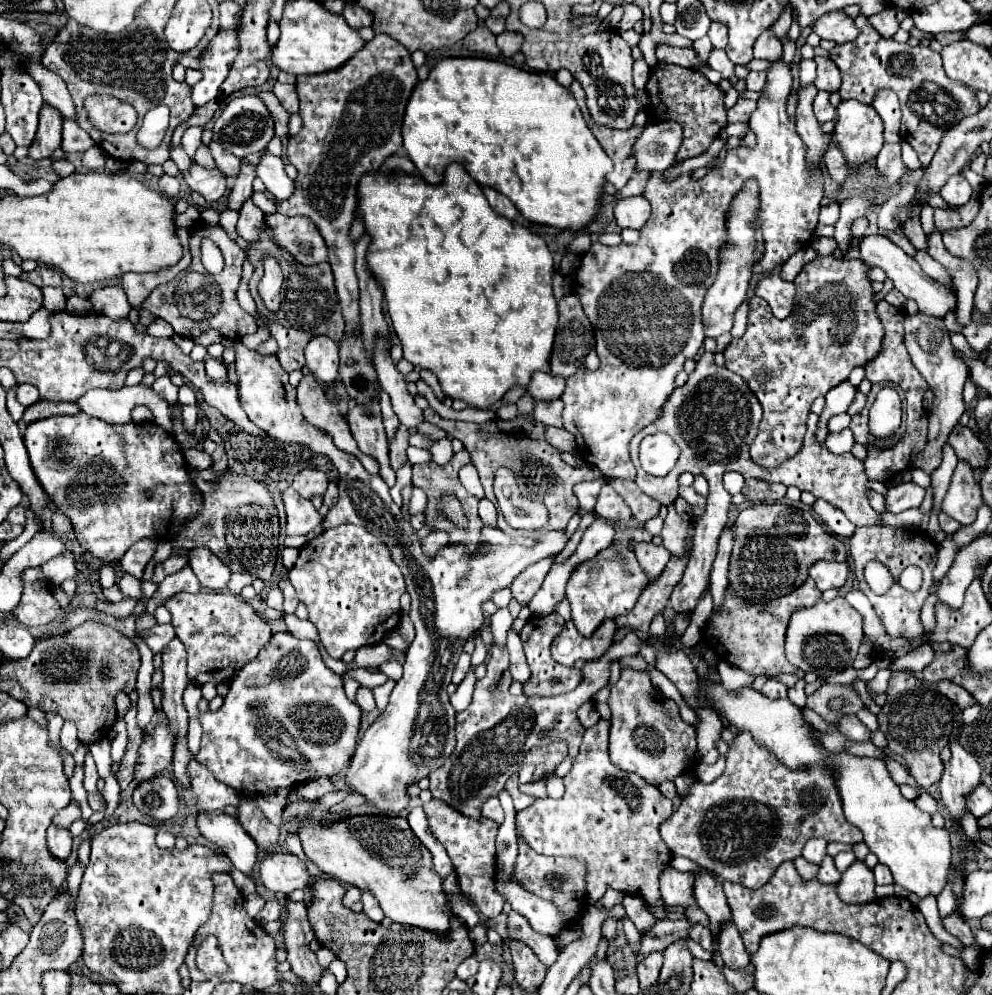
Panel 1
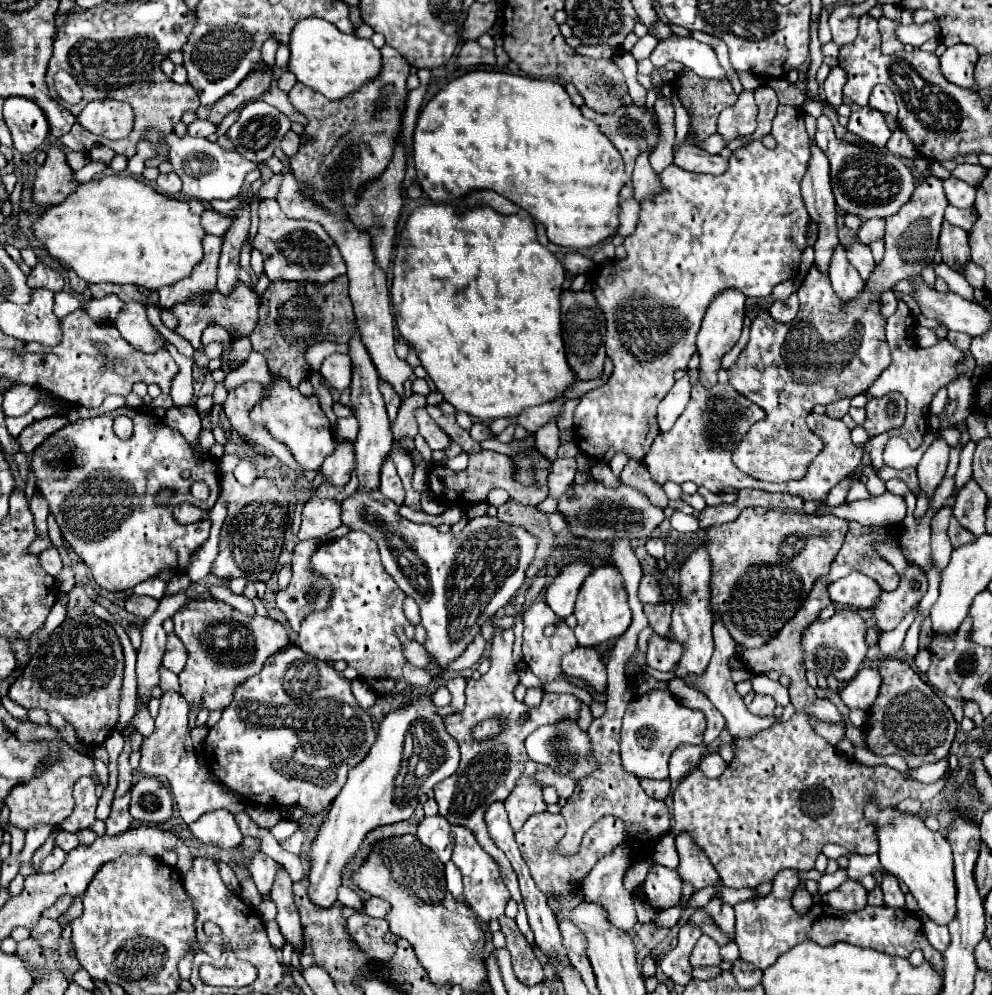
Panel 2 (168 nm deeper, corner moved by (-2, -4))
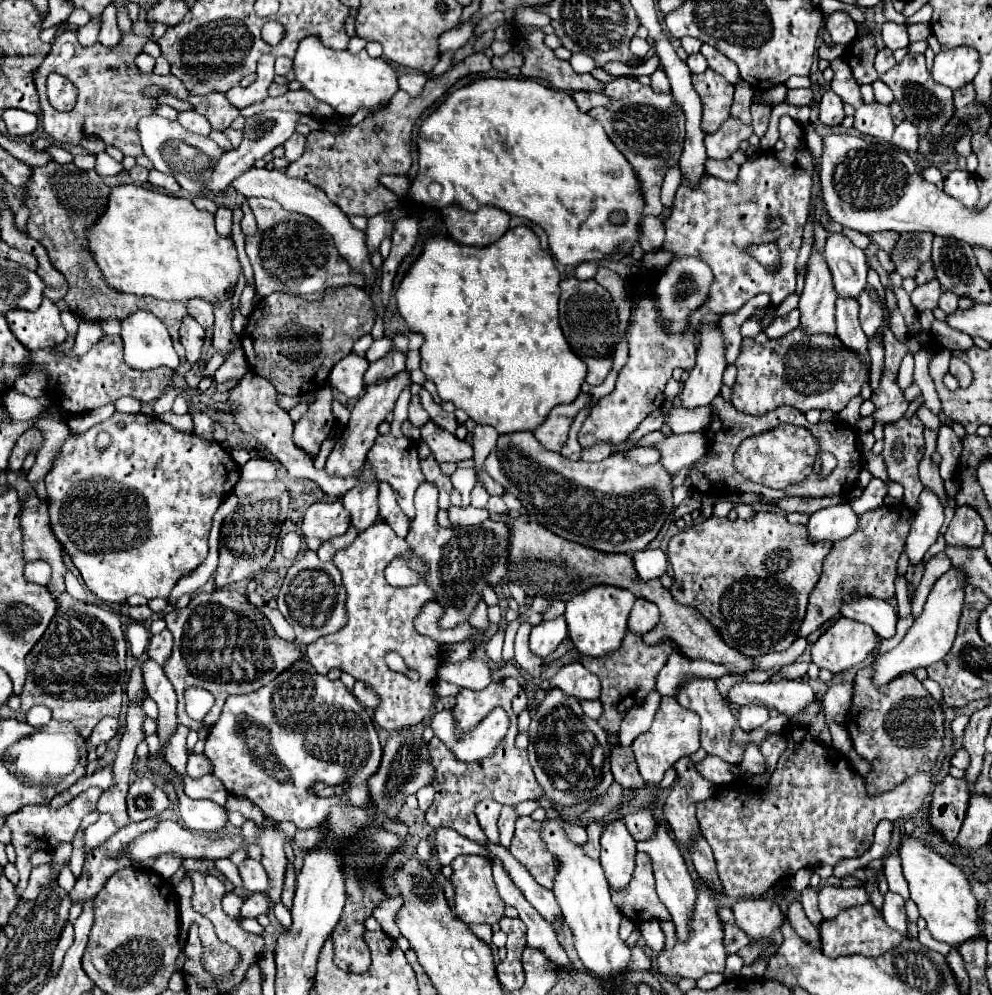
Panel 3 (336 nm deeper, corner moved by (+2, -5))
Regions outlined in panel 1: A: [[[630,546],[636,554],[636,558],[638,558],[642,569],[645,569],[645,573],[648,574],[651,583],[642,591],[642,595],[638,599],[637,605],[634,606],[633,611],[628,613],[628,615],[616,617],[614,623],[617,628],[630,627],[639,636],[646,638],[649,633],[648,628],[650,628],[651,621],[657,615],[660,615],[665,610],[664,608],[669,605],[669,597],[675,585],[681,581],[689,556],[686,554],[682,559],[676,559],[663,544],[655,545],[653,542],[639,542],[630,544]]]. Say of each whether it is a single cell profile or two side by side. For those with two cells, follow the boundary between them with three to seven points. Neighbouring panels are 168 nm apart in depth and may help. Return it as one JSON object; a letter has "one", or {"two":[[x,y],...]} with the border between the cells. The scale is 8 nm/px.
{"A":{"two":[[673,556],[665,564],[661,572],[651,580]]}}

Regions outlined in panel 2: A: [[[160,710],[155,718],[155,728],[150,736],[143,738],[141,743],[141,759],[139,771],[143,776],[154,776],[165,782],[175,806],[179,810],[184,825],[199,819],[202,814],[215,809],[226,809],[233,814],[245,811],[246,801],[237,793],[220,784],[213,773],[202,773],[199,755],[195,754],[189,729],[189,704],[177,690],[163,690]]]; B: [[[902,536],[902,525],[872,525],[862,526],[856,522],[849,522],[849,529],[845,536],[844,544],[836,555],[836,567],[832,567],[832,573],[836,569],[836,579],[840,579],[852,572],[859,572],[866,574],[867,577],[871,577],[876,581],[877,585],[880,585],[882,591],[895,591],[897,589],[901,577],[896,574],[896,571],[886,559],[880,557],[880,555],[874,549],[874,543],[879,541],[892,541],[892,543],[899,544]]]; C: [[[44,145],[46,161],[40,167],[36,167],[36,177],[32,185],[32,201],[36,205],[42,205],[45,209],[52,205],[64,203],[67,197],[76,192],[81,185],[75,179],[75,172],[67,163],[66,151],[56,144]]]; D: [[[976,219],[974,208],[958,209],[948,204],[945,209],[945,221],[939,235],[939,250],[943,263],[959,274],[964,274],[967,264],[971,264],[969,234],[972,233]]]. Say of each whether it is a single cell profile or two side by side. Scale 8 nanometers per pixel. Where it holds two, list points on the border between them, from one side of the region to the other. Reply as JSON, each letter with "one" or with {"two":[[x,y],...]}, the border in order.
{"A":"one","B":"one","C":"one","D":{"two":[[945,220],[960,226],[968,234]]}}

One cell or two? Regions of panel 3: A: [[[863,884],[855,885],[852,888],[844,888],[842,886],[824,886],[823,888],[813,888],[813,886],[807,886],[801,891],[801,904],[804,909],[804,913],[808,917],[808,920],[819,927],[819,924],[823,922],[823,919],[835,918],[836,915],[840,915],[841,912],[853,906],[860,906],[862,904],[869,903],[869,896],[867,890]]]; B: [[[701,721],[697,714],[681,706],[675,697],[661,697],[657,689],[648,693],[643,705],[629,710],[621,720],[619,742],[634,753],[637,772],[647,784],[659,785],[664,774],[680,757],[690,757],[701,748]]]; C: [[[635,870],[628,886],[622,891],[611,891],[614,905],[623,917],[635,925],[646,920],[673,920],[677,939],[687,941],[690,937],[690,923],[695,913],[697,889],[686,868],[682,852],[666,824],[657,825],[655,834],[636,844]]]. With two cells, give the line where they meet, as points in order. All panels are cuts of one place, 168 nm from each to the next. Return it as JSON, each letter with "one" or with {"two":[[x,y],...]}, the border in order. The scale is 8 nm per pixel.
{"A":{"two":[[819,889],[817,892],[817,907],[823,918]]},"B":{"two":[[661,697],[651,724],[631,742],[629,747]]},"C":{"two":[[637,851],[643,851],[651,860],[657,897],[672,919]]}}

